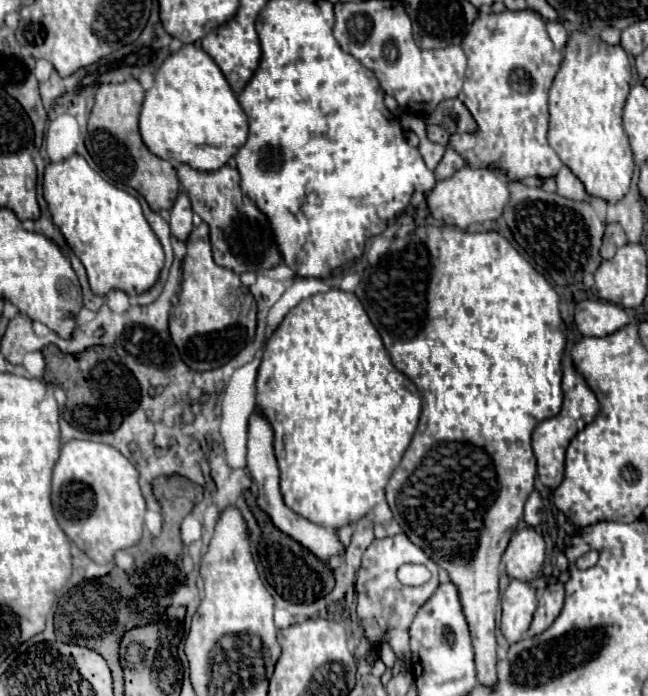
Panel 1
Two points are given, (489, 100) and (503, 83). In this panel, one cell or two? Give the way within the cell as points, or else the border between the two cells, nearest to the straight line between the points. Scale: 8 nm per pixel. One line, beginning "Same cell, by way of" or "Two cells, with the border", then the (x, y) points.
Same cell, by way of (497, 91)

